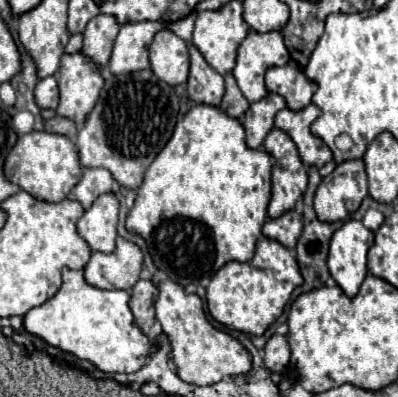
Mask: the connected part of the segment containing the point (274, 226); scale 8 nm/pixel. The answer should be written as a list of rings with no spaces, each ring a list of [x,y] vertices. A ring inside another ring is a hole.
[[[290,210],[276,220],[268,220],[264,224],[262,232],[264,232],[266,238],[276,240],[282,246],[286,246],[288,250],[292,250],[296,246],[296,240],[300,236],[300,232],[302,232],[302,218],[296,210]]]

